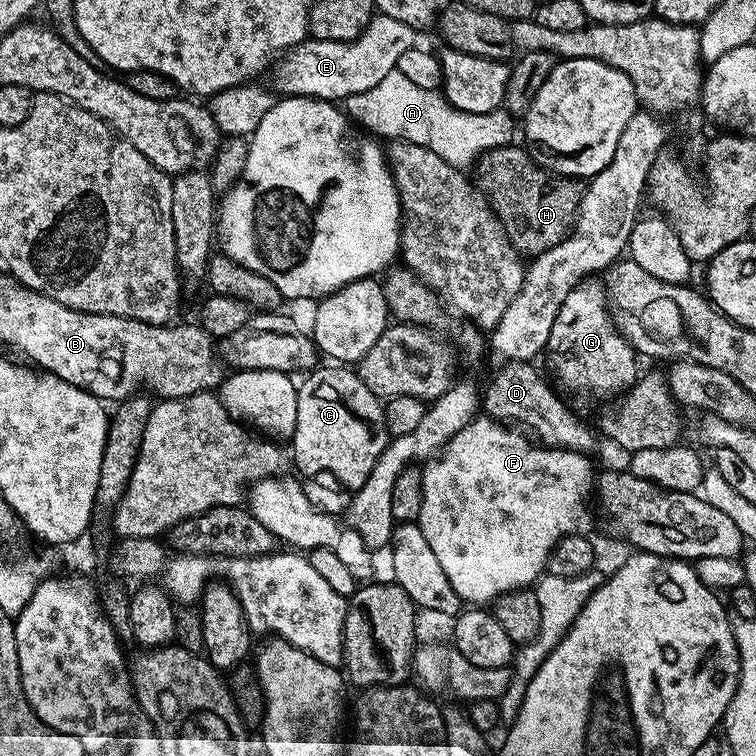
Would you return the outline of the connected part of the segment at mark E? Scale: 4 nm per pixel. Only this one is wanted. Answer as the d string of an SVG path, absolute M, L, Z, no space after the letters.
M376 14L356 40L338 42L309 38L275 61L271 69L275 91L284 96L313 96L316 100L343 102L350 94L362 94L370 90L370 86L378 86L386 74L397 71L402 54L417 47L416 36L417 29L406 26L406 22Z

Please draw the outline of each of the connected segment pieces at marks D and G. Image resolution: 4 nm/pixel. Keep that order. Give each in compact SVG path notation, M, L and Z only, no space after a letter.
M511 361L500 367L502 369L493 376L482 398L487 415L501 423L513 424L527 430L539 443L549 448L565 448L592 454L596 448L597 433L592 433L587 422L579 420L564 405L563 398L556 396L557 389L544 381L543 374L536 366L532 362Z
M596 278L581 280L574 290L570 290L570 294L566 294L566 302L562 302L558 318L554 318L554 330L546 349L548 364L556 375L555 383L561 389L569 388L584 396L615 398L636 383L638 353L632 347L632 342L617 332L616 321L612 319L607 303L607 291Z

